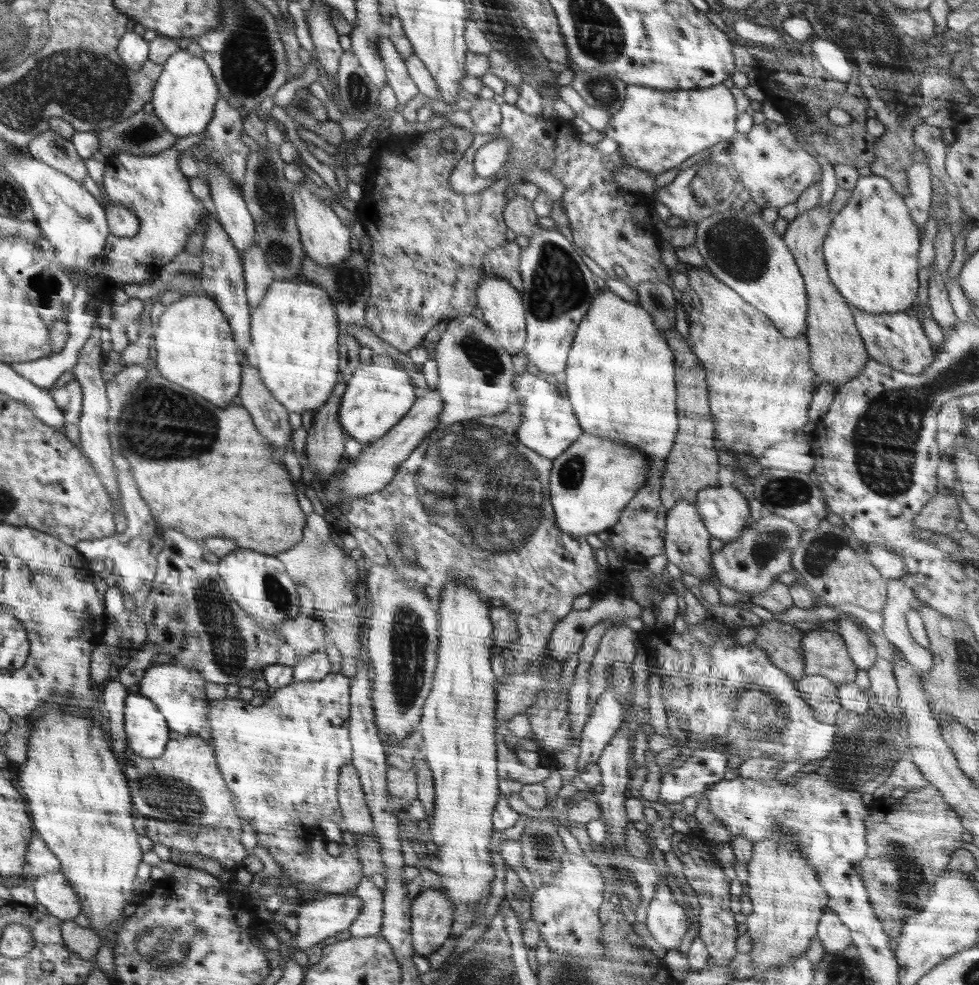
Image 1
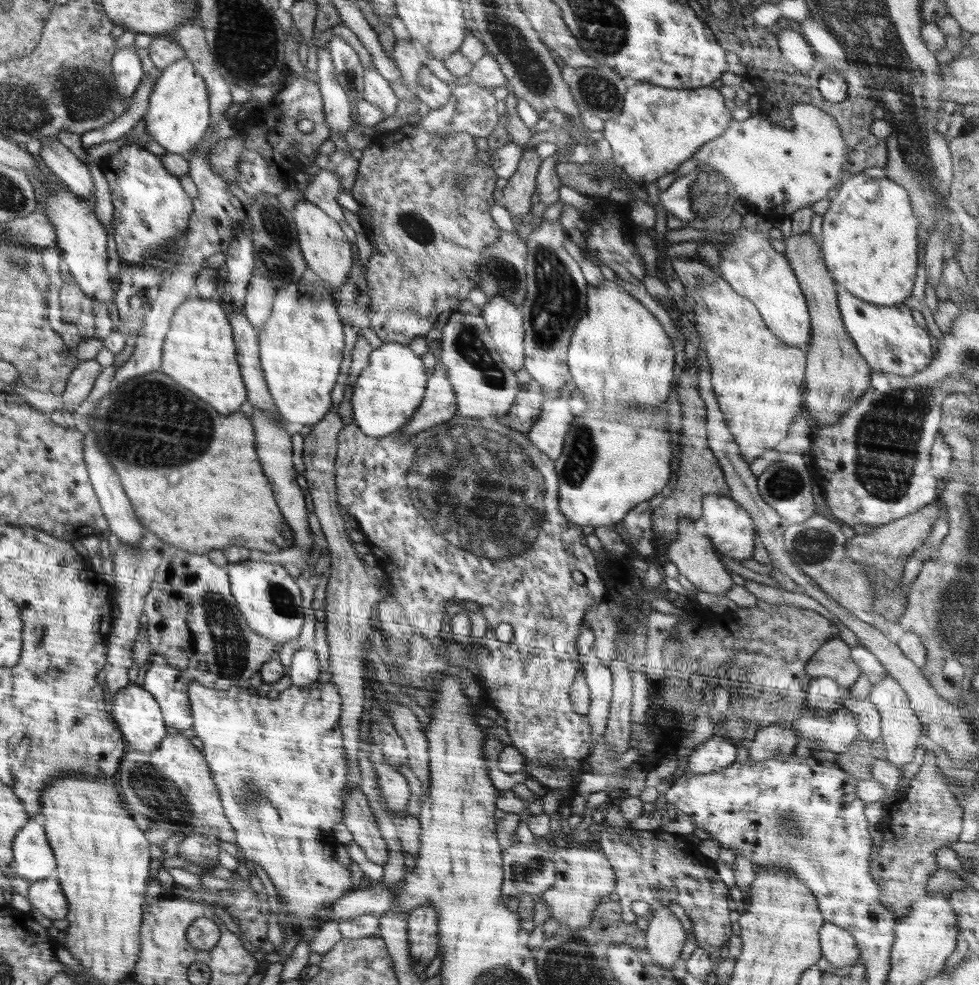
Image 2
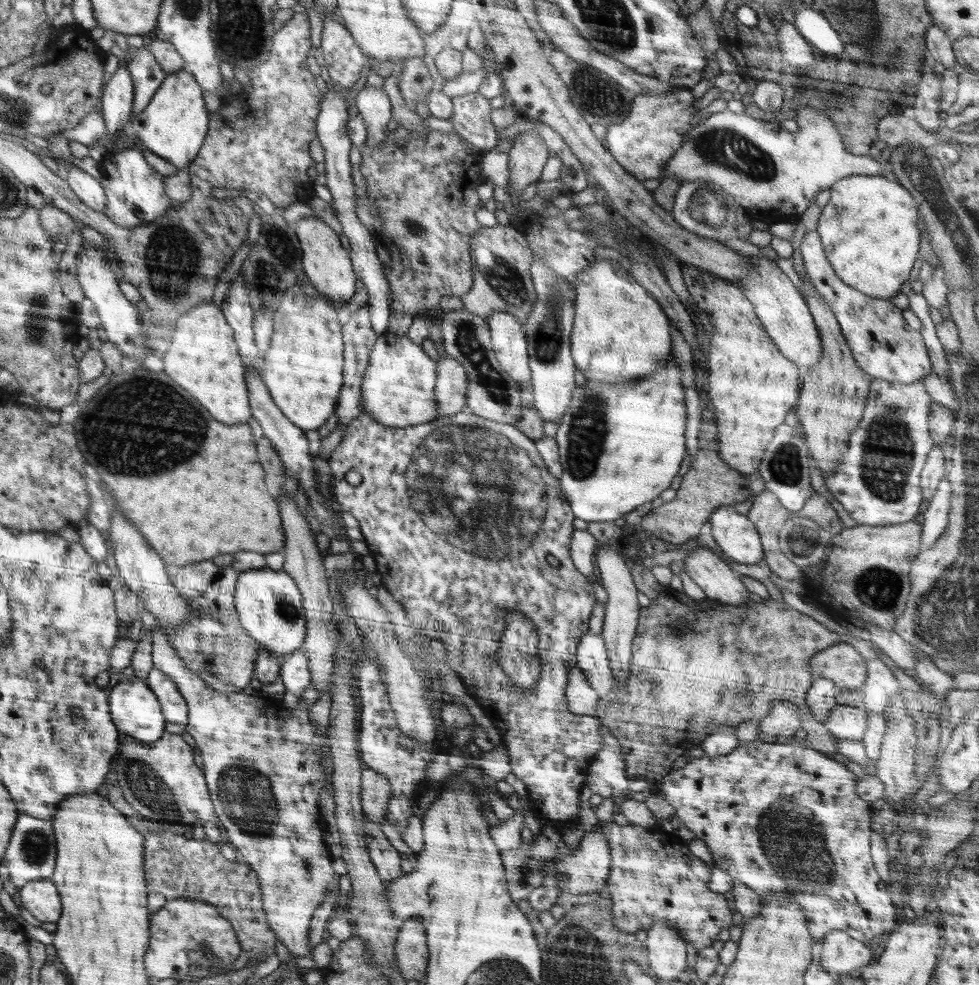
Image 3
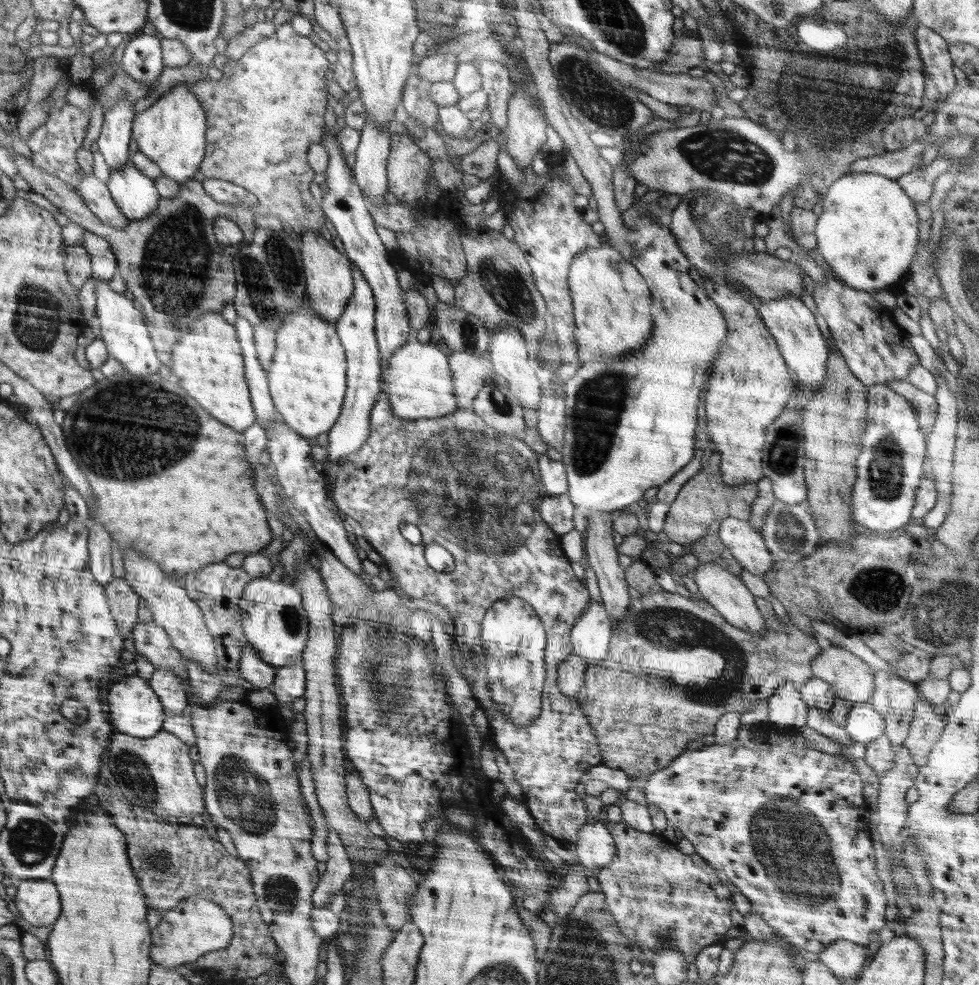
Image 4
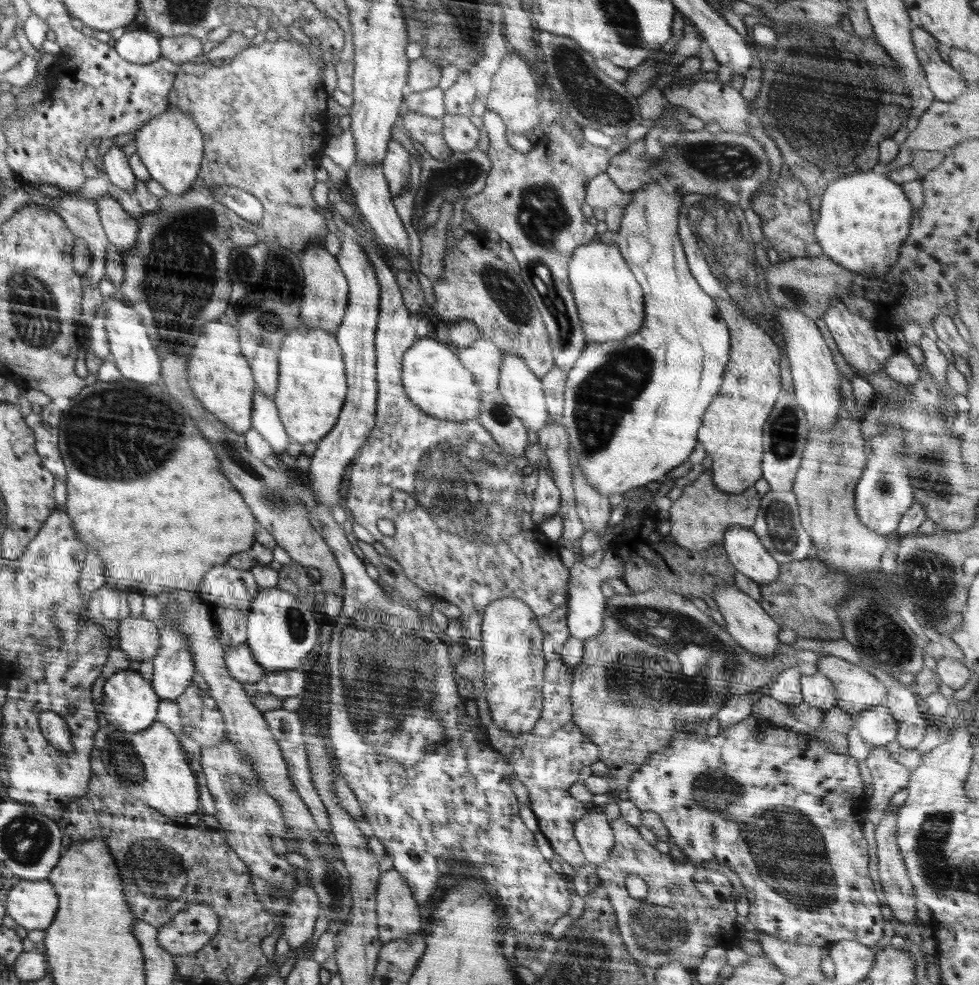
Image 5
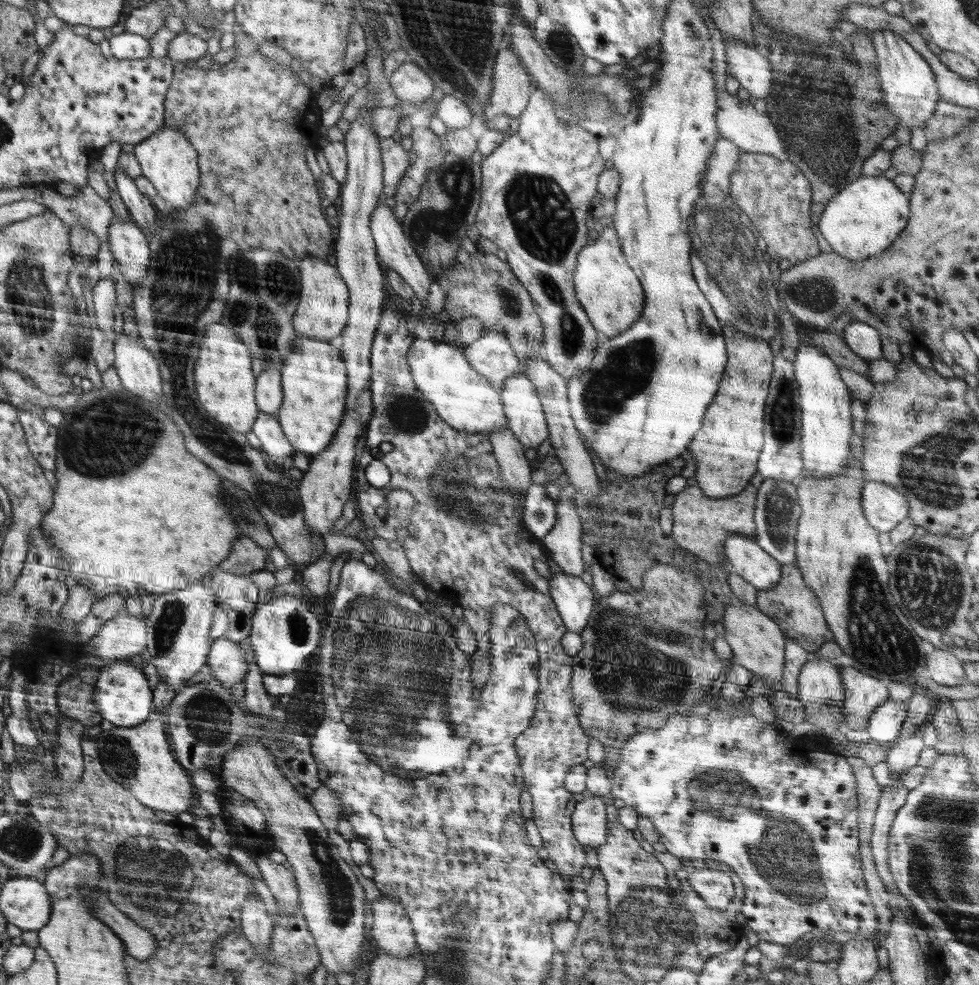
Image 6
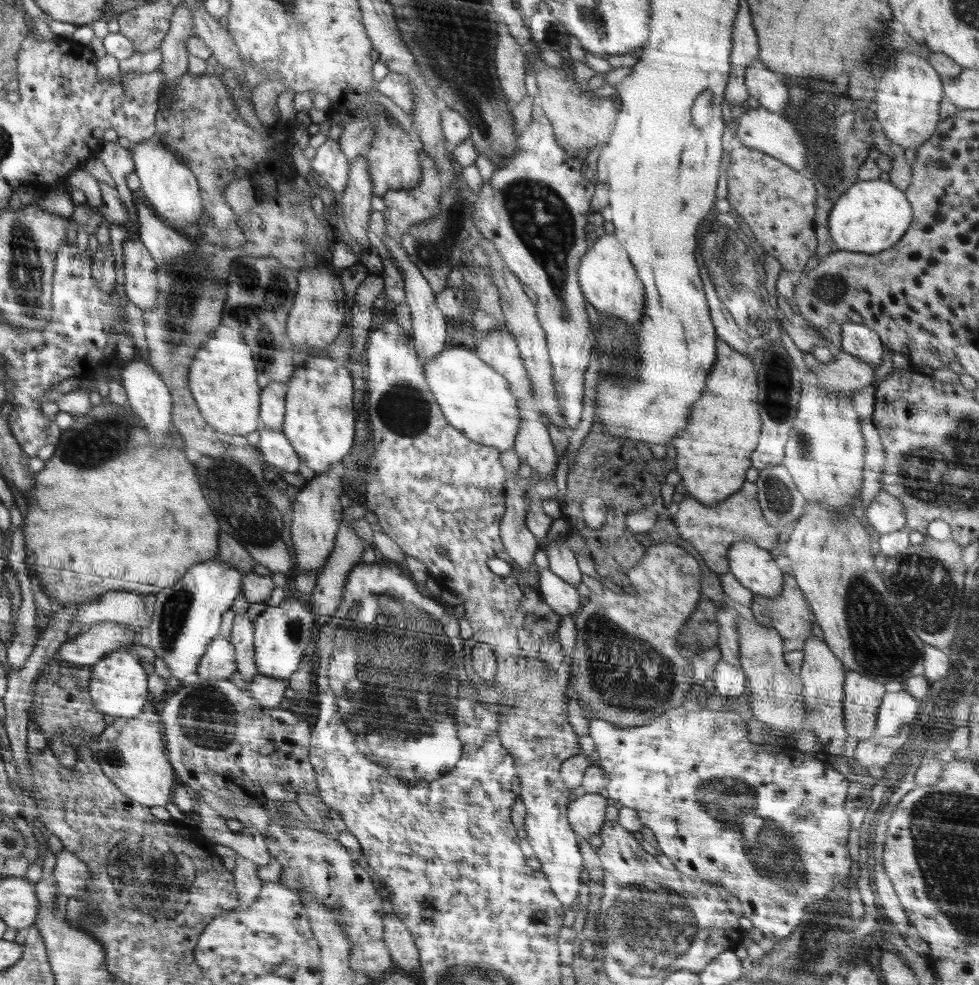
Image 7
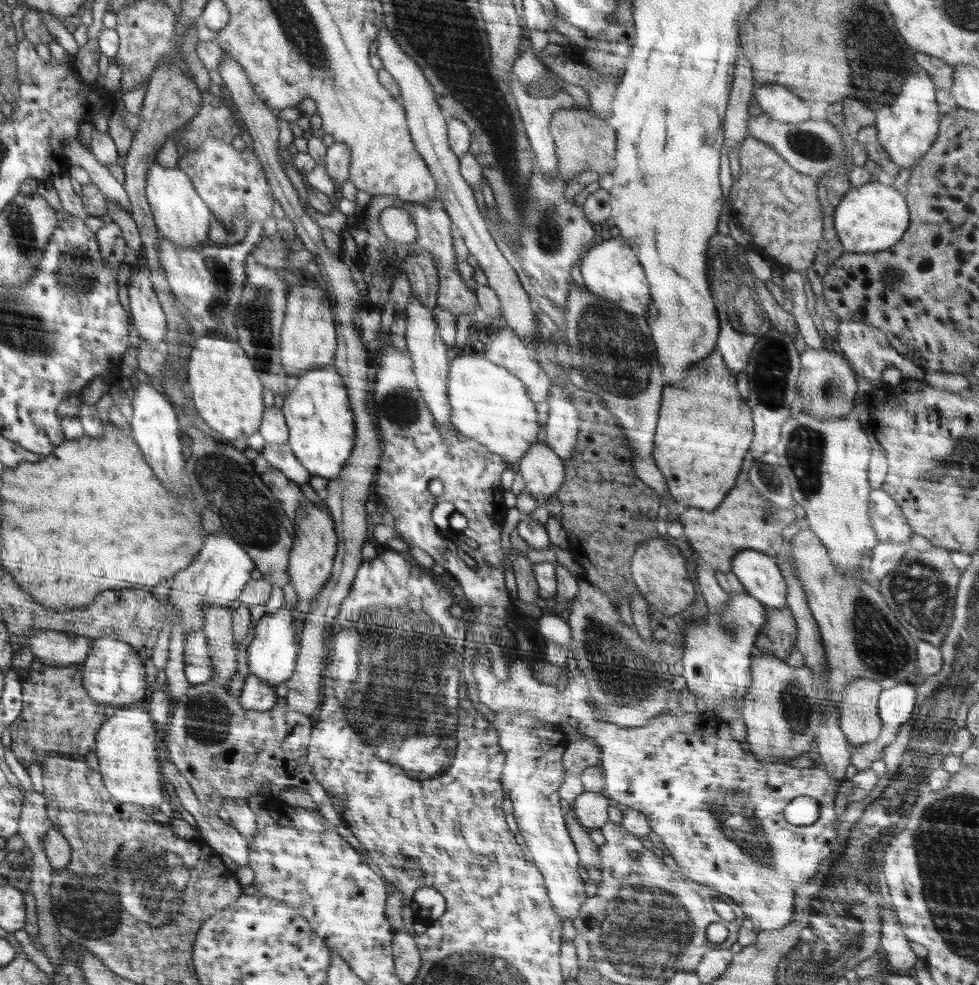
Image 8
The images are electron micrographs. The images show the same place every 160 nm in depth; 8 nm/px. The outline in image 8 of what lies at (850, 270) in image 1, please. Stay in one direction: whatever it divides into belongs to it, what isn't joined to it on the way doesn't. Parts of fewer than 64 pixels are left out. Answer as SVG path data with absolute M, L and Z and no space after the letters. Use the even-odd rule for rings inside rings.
M870 181L842 197L833 216L834 226L845 253L877 253L892 247L909 227L909 208L902 191Z

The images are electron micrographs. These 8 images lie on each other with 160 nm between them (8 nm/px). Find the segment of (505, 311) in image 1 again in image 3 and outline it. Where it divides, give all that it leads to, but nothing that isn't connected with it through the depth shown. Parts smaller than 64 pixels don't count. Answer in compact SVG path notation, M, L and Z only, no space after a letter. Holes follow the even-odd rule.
M496 311L487 319L487 325L497 361L521 388L531 380L527 340L522 322L513 314Z

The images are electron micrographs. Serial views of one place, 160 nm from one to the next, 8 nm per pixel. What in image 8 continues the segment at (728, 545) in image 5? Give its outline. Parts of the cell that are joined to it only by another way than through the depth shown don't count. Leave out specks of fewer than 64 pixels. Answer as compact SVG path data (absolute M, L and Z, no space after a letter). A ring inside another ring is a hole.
M744 549L731 561L731 571L742 583L745 592L764 605L781 609L787 595L787 582L770 557L754 549Z

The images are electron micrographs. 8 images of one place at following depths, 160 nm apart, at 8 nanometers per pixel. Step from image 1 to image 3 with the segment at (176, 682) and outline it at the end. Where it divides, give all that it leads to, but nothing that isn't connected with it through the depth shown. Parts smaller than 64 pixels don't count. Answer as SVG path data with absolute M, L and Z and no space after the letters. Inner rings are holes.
M154 667L147 674L146 681L150 690L156 692L167 722L186 725L189 716L189 705L181 694L177 683L165 672Z

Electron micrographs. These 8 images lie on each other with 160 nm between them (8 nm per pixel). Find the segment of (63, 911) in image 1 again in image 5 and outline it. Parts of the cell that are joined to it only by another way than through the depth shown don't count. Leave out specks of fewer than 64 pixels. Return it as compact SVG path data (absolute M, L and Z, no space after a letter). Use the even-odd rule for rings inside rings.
M15 880L10 891L2 894L5 909L9 910L10 916L20 926L30 930L45 930L54 922L54 914L58 912L58 894L53 883L44 880Z

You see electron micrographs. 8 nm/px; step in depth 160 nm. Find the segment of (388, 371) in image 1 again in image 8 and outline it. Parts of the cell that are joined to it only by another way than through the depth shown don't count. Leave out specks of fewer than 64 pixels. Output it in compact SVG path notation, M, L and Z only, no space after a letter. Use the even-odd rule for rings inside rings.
M482 352L450 359L447 395L452 426L500 455L511 466L515 466L530 446L539 441L536 402L526 396L524 384L514 374L503 366L488 362Z

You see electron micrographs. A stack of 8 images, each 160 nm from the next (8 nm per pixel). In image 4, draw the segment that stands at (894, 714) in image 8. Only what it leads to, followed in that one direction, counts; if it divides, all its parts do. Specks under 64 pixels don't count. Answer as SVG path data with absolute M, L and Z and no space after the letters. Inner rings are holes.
M868 702L853 703L845 716L843 729L854 741L867 745L885 729L884 717Z

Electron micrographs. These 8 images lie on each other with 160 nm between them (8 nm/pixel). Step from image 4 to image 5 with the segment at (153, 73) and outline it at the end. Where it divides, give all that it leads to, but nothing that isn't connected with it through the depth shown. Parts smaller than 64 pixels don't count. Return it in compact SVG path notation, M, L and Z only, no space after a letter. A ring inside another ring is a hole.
M146 30L124 33L114 48L126 61L138 65L154 63L161 57L160 38Z

